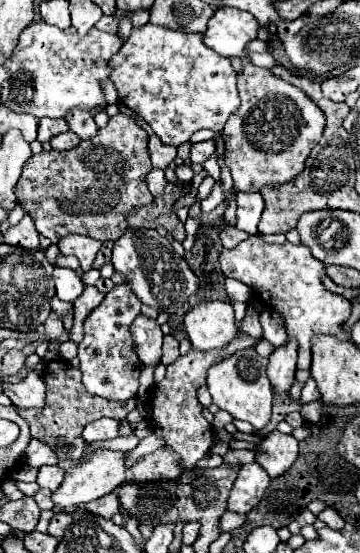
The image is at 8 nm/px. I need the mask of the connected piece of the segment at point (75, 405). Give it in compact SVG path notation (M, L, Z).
M51 360L43 372L43 380L47 386L45 408L43 410L25 410L25 412L17 410L17 412L31 426L31 436L49 444L57 452L59 460L81 460L83 458L87 444L81 438L81 430L89 422L99 420L99 418L113 418L113 420L121 422L121 420L125 420L127 412L137 408L137 398L125 400L121 404L121 402L105 400L105 398L99 398L99 396L85 392L85 386L81 384L81 372L65 360Z

